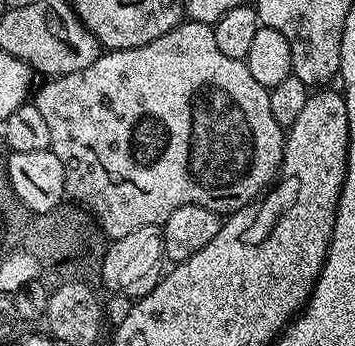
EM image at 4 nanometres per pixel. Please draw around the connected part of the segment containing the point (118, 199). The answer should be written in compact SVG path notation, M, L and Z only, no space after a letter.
M185 19L173 27L173 31L161 35L161 39L153 39L153 43L104 52L92 65L85 67L85 71L73 71L73 75L61 75L44 82L40 89L38 86L34 90L33 103L49 126L50 151L61 159L61 167L65 167L66 196L99 222L99 228L108 239L129 235L129 231L137 231L137 227L162 226L169 215L182 205L205 207L220 215L235 213L241 207L250 205L276 180L279 165L283 162L285 129L277 123L277 119L273 119L273 111L269 111L269 90L253 79L246 60L229 59L229 55L218 49L214 28L205 23Z

